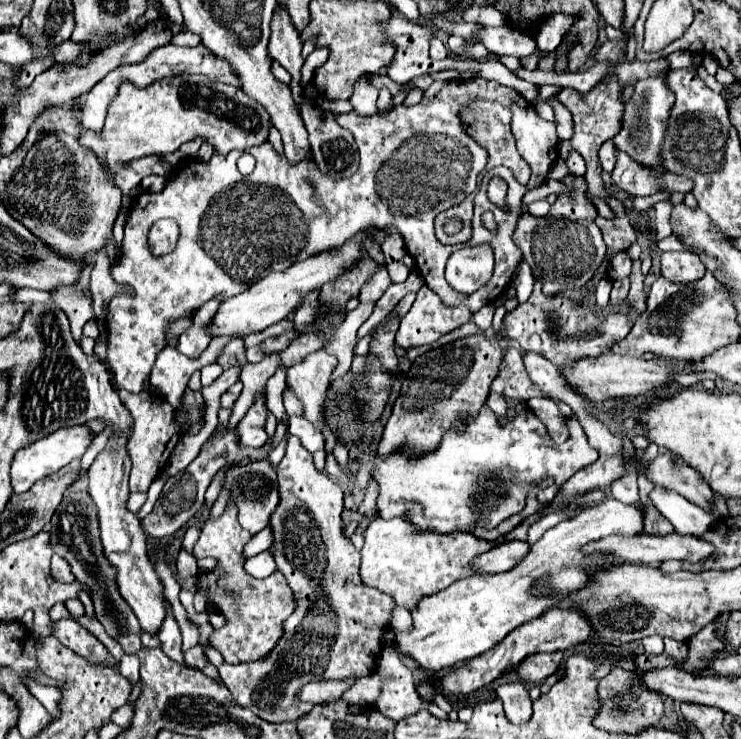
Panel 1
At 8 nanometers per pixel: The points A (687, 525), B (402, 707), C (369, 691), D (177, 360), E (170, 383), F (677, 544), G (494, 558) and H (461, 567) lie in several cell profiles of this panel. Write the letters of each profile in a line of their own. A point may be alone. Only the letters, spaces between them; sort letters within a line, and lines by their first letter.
A
B
C
D E
F
G
H

